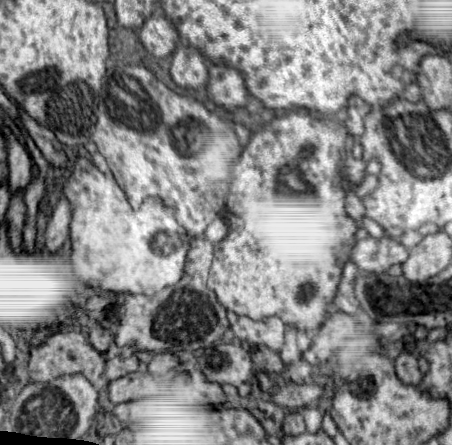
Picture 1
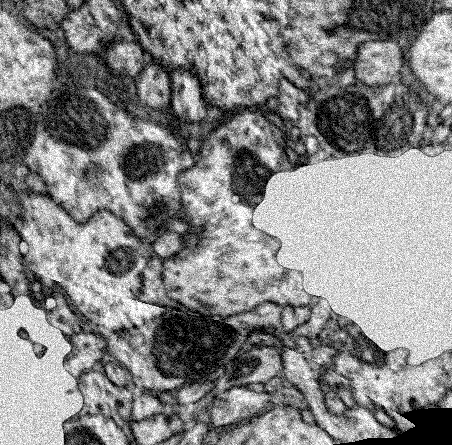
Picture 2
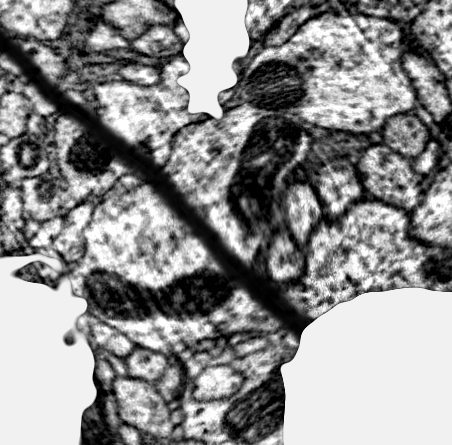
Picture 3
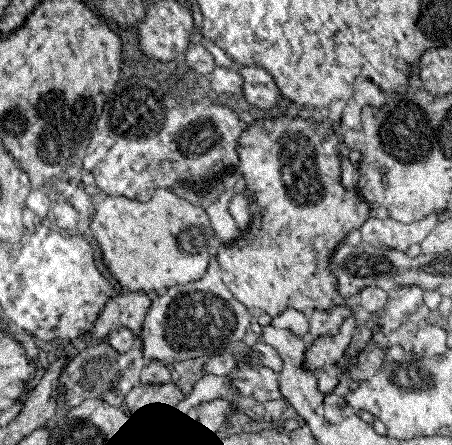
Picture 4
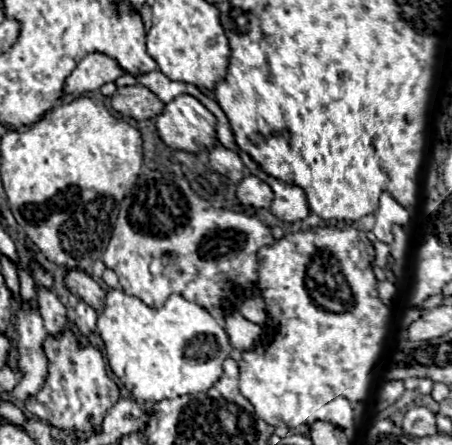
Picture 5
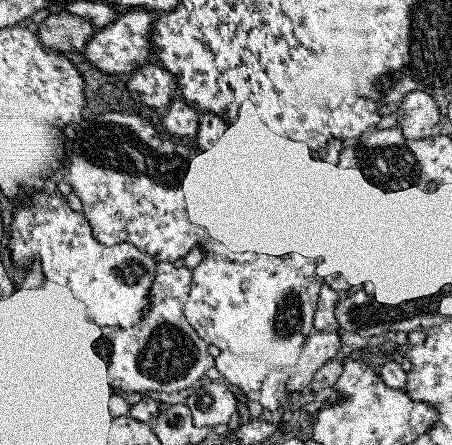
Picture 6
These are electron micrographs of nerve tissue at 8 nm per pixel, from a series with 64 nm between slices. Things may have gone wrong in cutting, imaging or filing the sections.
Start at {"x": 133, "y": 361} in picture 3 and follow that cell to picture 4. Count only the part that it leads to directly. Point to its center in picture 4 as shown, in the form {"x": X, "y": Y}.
{"x": 388, "y": 234}

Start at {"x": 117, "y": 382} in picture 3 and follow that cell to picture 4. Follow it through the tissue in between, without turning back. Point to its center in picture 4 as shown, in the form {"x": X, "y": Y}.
{"x": 451, "y": 227}

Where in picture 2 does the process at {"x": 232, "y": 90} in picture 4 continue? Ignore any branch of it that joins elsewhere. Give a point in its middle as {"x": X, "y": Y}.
{"x": 155, "y": 88}

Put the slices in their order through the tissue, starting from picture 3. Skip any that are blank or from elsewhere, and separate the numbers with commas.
3, 6, 1, 2, 5, 4

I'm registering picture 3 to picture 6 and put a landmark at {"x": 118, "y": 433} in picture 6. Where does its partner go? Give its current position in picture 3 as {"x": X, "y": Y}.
{"x": 16, "y": 107}

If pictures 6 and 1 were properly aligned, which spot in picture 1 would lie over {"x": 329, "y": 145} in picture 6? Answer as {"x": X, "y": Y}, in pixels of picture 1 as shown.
{"x": 351, "y": 109}

